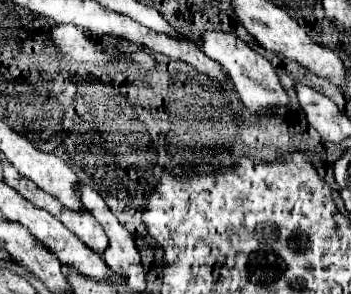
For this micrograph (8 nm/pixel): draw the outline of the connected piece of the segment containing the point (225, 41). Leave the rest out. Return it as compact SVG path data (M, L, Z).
M209 29L201 35L201 47L205 51L207 57L211 57L213 61L217 61L233 79L235 89L241 97L241 101L245 103L245 107L249 111L255 113L263 113L265 109L275 109L277 105L287 105L289 99L281 87L281 81L277 77L277 73L273 71L271 63L263 57L259 57L243 39L239 39L235 33L229 31L221 31L221 29Z

